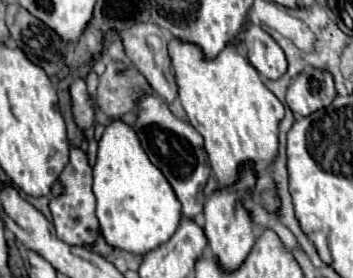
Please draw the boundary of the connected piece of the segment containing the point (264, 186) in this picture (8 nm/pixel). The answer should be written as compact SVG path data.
M172 37L168 41L168 55L178 85L178 99L190 125L204 137L204 147L218 183L232 185L238 179L238 167L246 161L254 161L258 171L254 195L262 199L270 213L276 213L280 201L270 169L278 151L278 123L284 117L284 105L262 83L260 73L248 63L236 43L228 43L218 57L208 59L196 43Z

